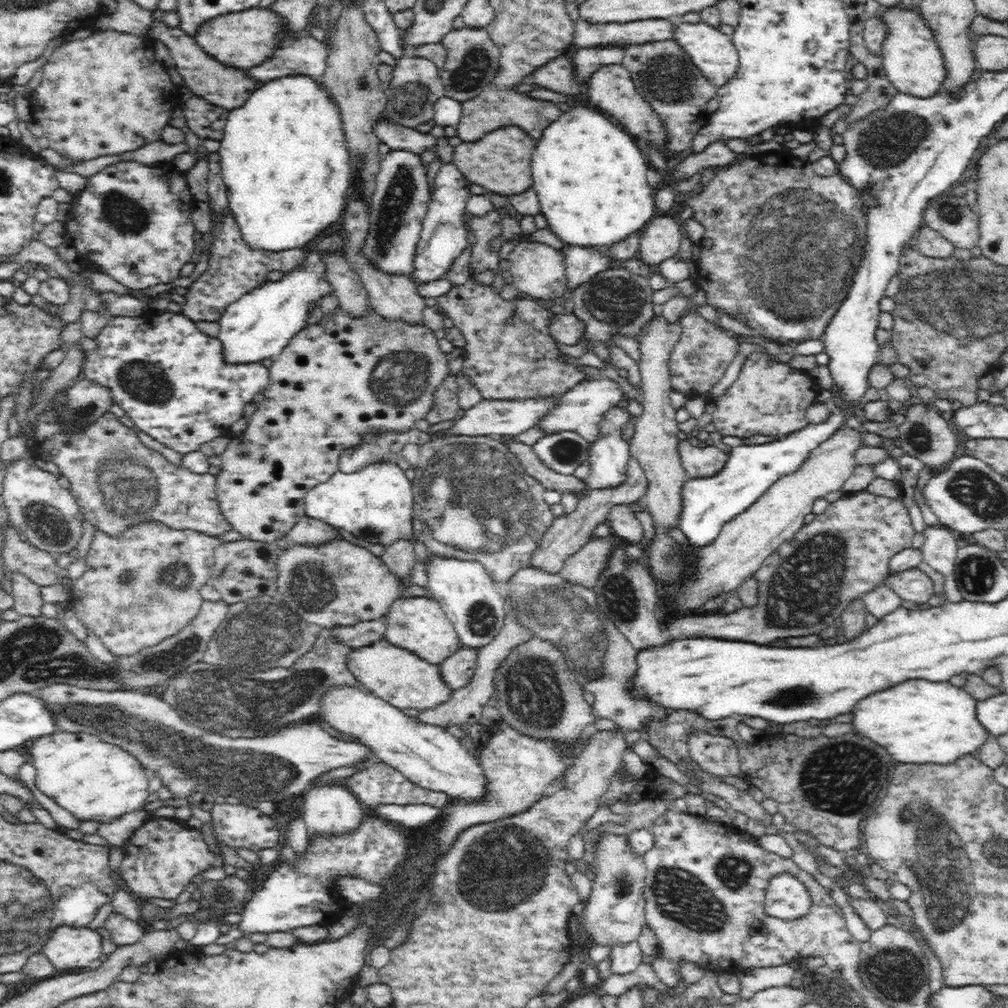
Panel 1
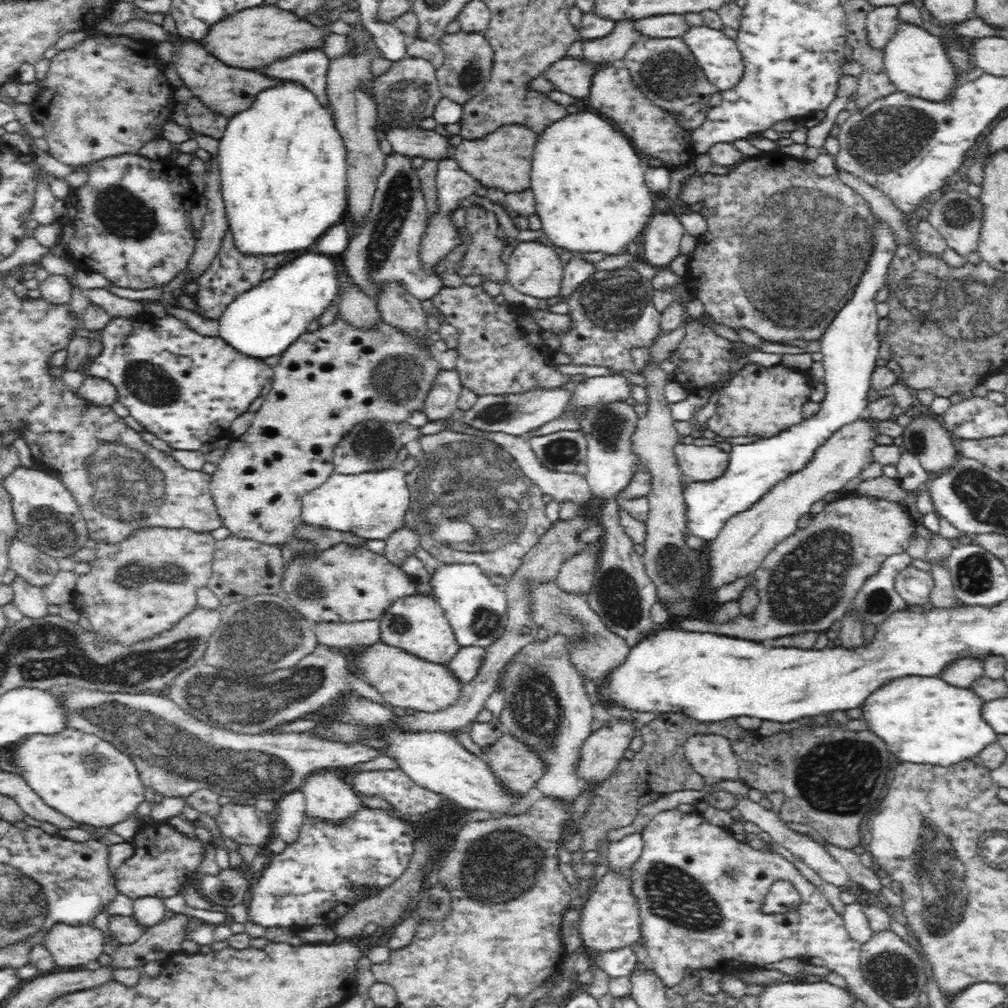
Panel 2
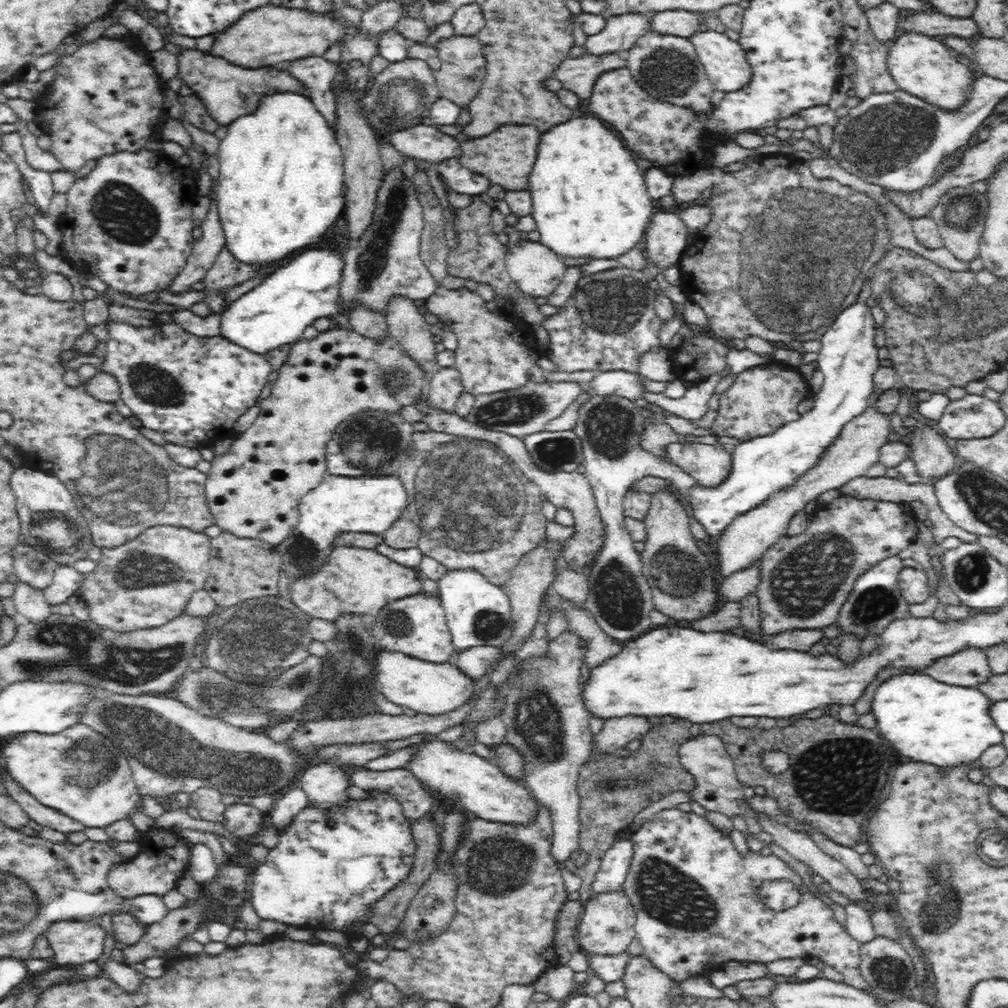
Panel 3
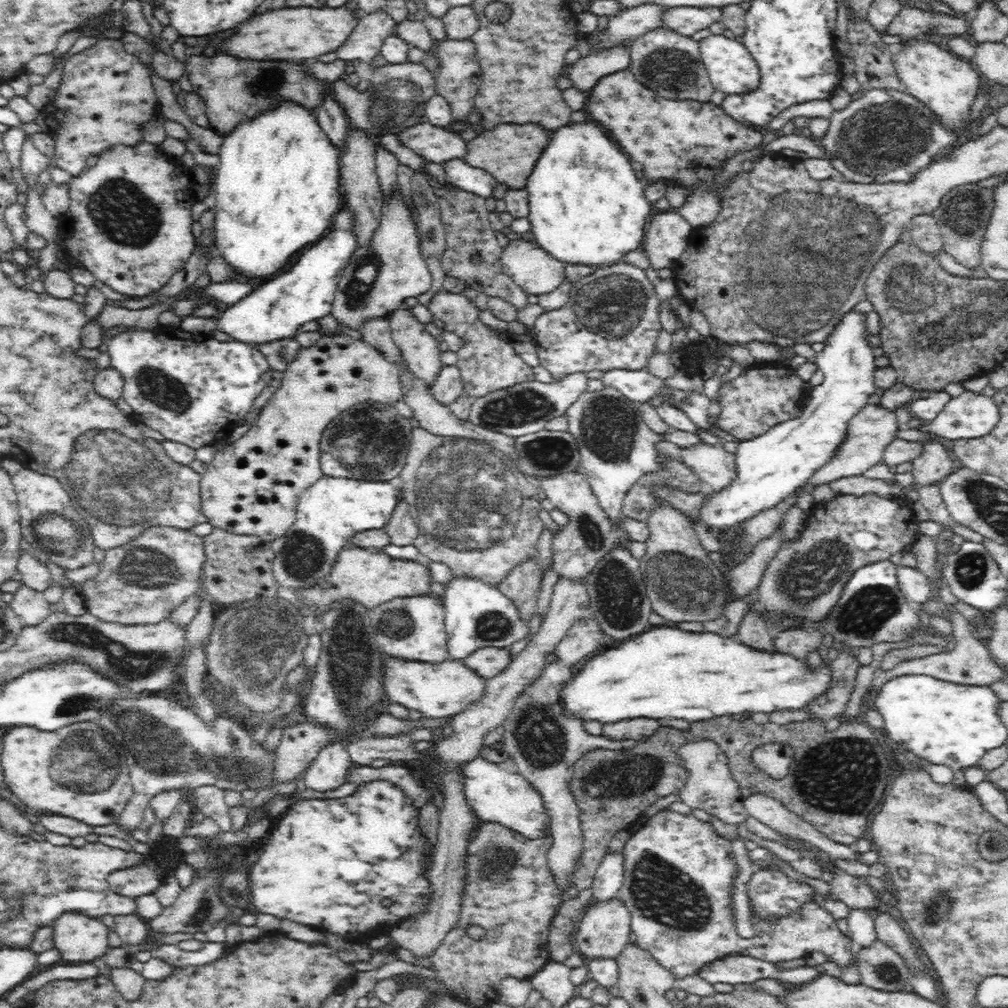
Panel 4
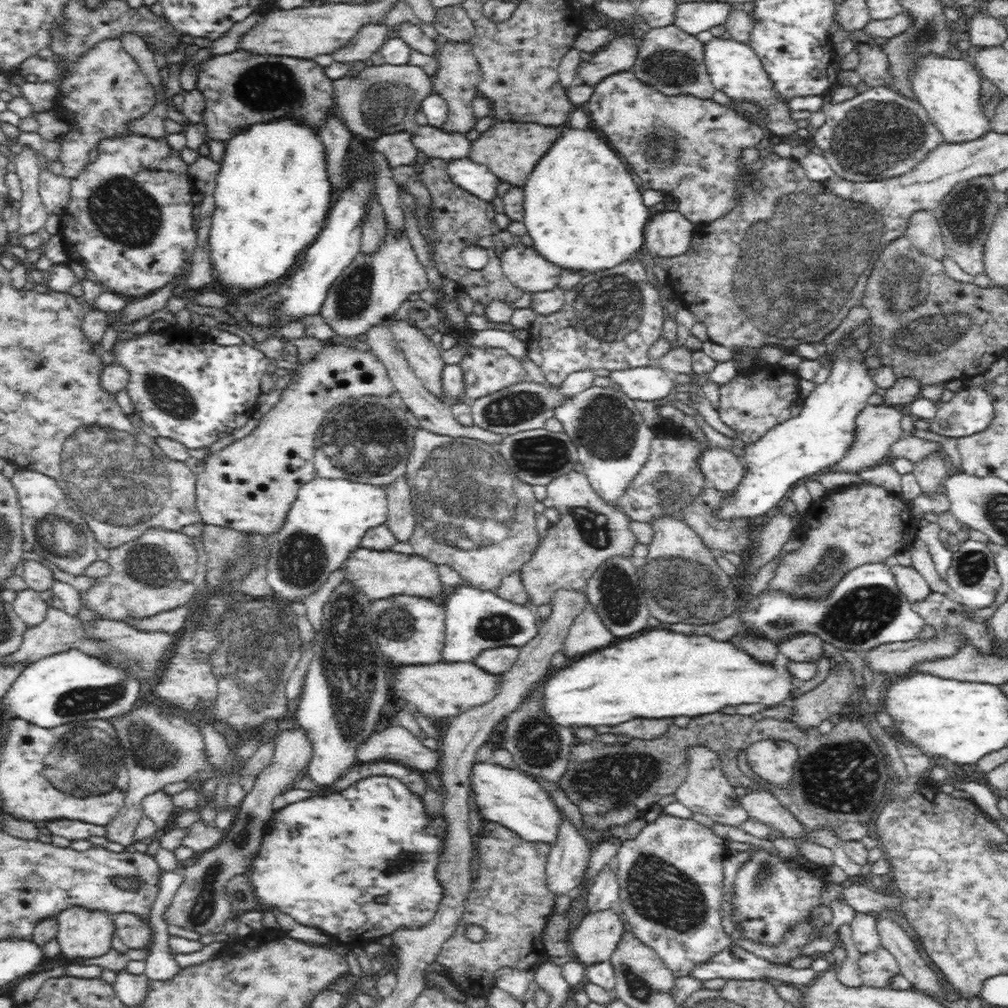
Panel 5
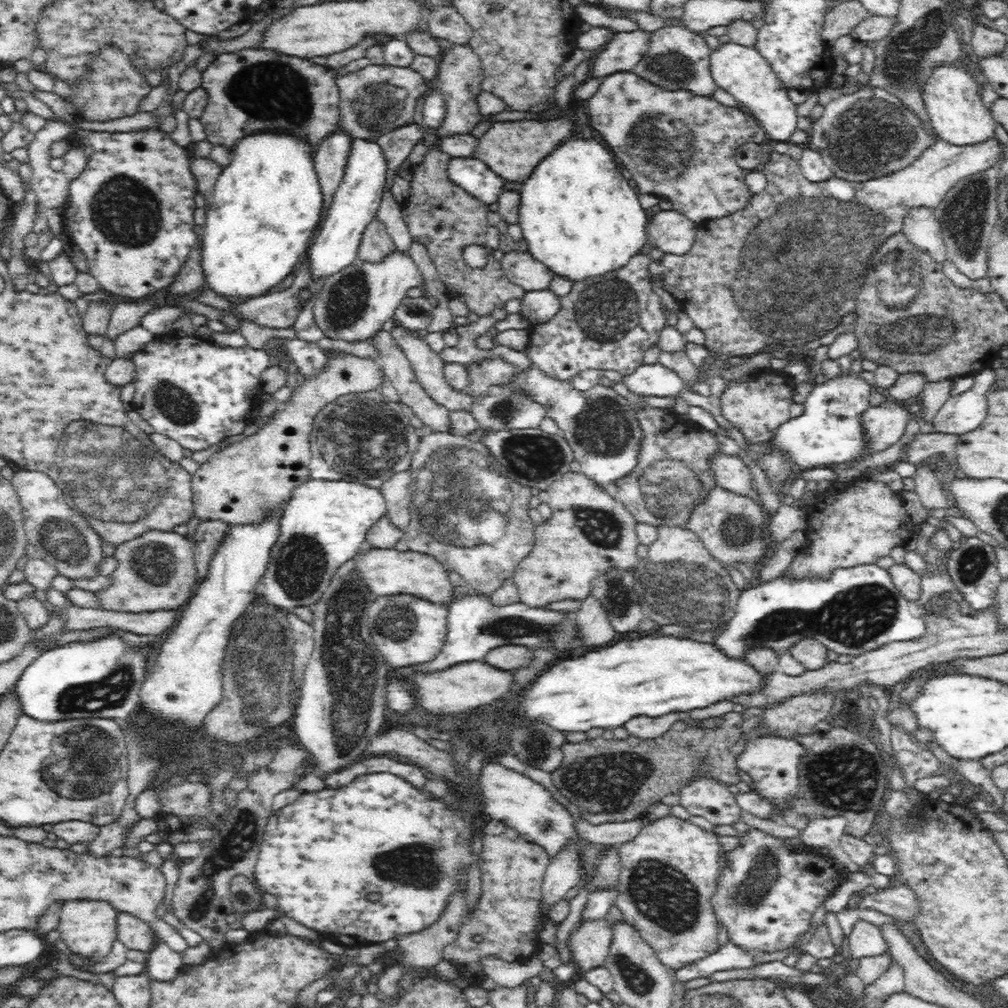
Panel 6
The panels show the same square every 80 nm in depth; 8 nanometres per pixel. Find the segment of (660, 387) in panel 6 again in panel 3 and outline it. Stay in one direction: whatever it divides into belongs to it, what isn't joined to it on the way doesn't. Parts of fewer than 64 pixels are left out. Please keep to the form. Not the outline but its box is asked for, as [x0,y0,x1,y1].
[582,371,646,401]

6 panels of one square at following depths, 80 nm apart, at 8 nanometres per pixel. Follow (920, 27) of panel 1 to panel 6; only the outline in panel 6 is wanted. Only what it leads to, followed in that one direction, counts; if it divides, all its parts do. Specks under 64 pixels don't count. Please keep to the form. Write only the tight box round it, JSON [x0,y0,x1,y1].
[919,63,996,146]

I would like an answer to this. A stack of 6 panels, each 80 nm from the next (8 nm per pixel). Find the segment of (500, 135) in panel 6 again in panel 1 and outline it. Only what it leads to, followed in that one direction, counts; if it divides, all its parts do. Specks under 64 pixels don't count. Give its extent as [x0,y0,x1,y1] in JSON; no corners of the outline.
[452,125,536,197]

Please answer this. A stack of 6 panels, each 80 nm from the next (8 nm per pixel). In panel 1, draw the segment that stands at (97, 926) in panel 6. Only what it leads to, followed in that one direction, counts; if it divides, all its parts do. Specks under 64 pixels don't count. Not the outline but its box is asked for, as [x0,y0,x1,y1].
[41,927,103,973]

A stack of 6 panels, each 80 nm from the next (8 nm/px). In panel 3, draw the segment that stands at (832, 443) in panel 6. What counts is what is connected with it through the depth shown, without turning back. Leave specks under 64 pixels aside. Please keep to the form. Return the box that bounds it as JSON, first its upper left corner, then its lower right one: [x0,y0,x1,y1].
[690,277,880,538]

